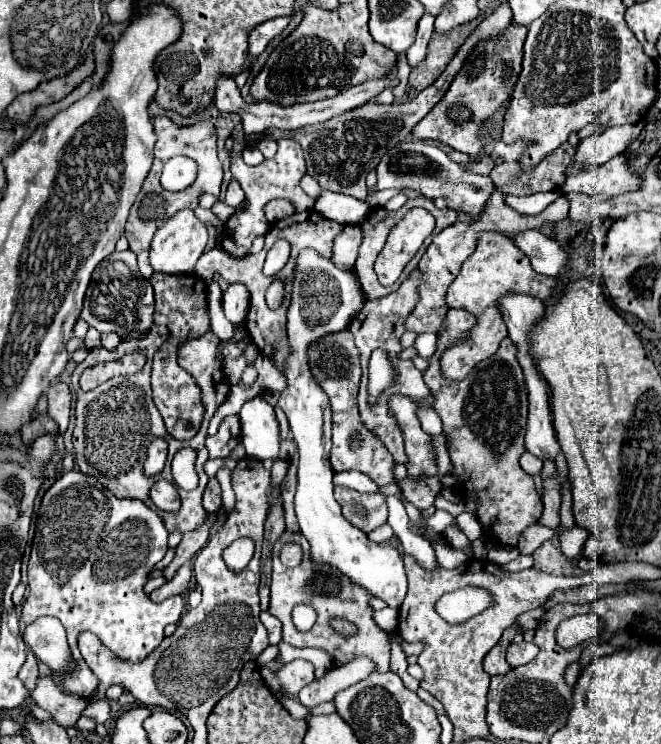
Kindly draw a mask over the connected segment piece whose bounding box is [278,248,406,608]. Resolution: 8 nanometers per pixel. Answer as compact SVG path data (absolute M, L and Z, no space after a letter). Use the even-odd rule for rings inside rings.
M306 248L300 252L296 260L294 284L292 284L292 300L288 306L288 344L290 352L284 360L282 374L286 378L286 388L280 392L278 406L284 410L294 442L298 446L298 484L294 496L294 508L298 516L298 524L306 540L310 542L310 562L312 564L328 564L340 574L348 576L348 580L360 588L364 588L370 596L384 600L390 608L402 606L406 598L406 572L400 552L394 546L382 546L366 540L366 534L354 528L340 512L338 502L332 496L332 476L334 470L330 466L330 402L324 394L322 386L314 382L308 364L310 346L340 330L346 330L350 318L358 314L364 302L364 294L360 292L358 280L354 272L344 272L336 268L328 258L322 258L316 250Z

